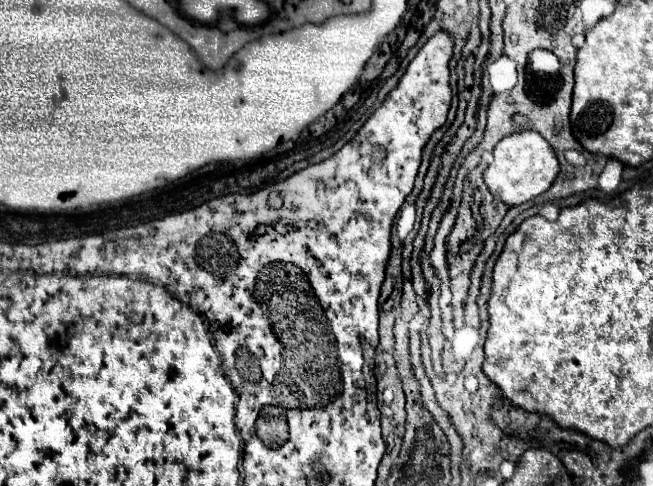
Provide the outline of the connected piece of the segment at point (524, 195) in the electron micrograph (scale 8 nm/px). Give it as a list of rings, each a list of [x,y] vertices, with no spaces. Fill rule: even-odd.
[[[524,130],[510,134],[498,142],[494,148],[494,162],[484,170],[482,178],[492,196],[500,198],[506,206],[518,206],[546,192],[558,172],[560,166],[550,144],[538,132]]]

